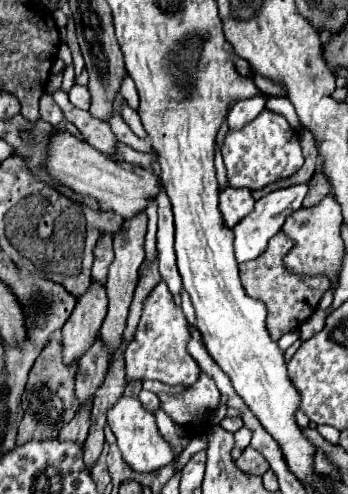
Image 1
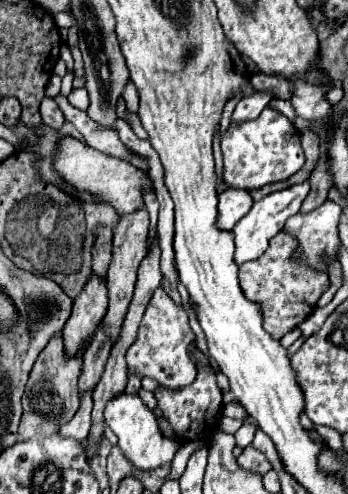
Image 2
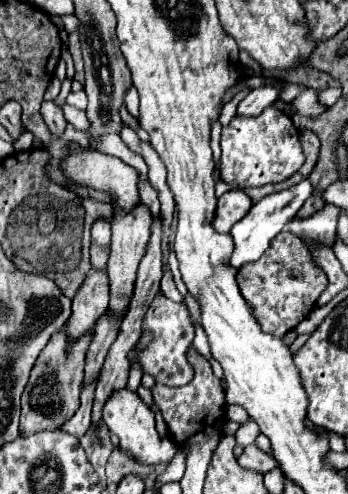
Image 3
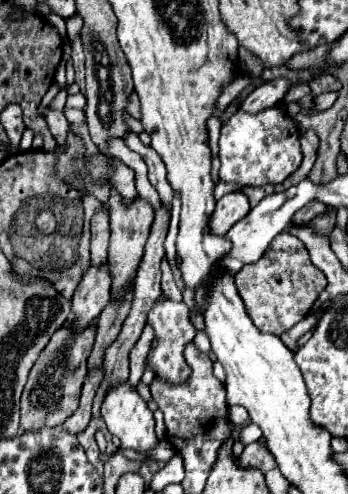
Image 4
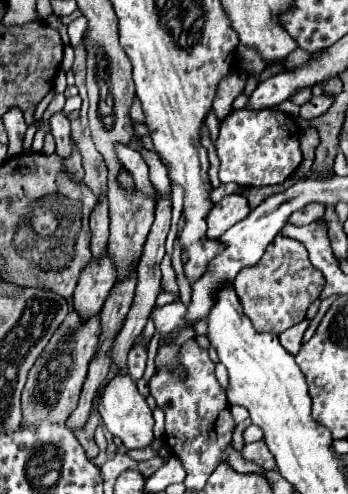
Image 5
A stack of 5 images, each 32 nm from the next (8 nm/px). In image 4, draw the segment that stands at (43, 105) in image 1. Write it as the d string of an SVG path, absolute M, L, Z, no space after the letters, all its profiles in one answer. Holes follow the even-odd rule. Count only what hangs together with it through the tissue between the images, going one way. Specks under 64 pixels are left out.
M46 106L44 112L42 112L42 116L44 116L44 120L46 120L46 124L48 124L50 132L52 132L52 136L54 136L60 144L64 144L66 132L68 132L68 128L70 128L70 124L68 124L64 112L62 112L62 110L54 110L52 106Z

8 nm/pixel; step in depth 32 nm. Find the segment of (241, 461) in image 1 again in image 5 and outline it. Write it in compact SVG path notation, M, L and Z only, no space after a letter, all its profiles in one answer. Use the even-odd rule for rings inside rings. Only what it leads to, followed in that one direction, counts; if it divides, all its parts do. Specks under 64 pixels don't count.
M258 440L258 442L252 442L252 444L246 444L244 450L242 450L242 456L244 456L244 460L258 464L258 466L264 468L266 472L272 470L272 468L276 468L274 456L272 456L270 450L266 448L264 440Z

